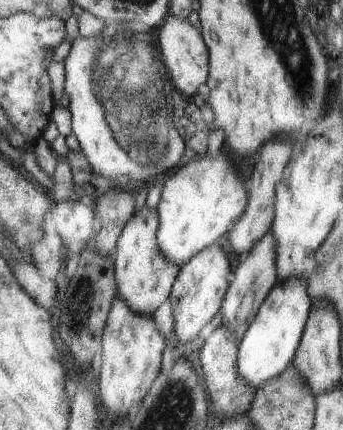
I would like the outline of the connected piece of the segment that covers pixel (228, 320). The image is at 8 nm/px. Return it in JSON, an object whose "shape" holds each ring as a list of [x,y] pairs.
{"shape":[[[271,230],[252,247],[245,255],[234,272],[233,283],[225,295],[224,306],[221,307],[222,325],[231,327],[236,332],[237,339],[242,339],[249,326],[256,319],[259,308],[263,305],[269,291],[279,281],[278,244]]]}

